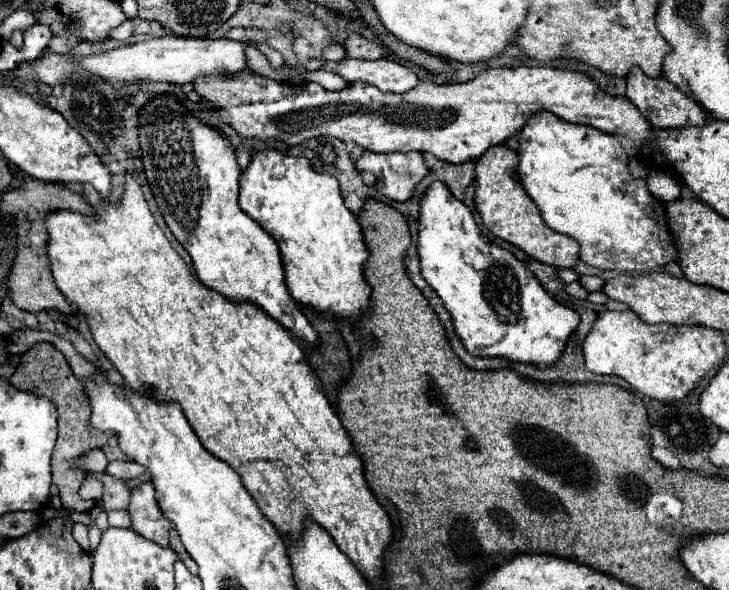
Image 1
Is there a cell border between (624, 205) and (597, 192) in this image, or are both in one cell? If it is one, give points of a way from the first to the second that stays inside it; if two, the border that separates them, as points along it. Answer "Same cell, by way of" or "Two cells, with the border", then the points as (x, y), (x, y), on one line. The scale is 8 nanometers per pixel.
Same cell, by way of (610, 200)

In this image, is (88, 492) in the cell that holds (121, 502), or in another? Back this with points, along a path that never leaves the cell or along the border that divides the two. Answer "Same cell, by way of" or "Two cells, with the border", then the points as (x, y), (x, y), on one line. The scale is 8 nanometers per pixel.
Two cells, with the border (86, 479), (95, 479), (101, 482), (101, 484), (103, 485), (102, 499)

